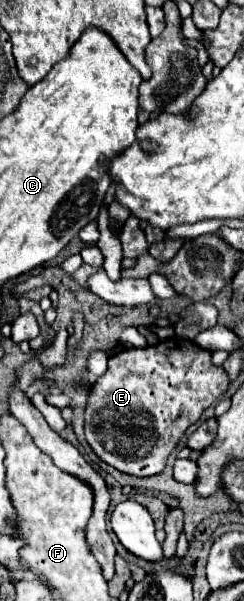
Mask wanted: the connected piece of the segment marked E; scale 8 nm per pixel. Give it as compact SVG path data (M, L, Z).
M171 337L145 349L125 349L109 359L107 373L91 387L85 409L87 443L105 463L127 475L157 475L179 439L227 387L227 371L215 367L211 353L193 341Z

